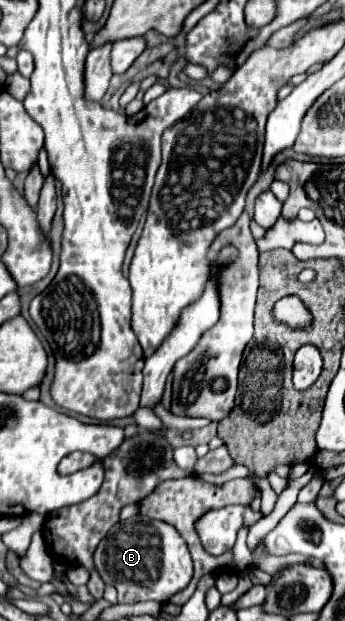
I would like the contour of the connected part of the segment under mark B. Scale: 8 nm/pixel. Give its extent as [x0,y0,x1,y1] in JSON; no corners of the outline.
[93,516,193,604]

